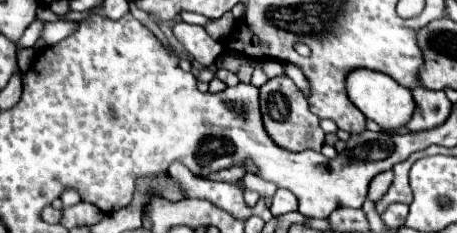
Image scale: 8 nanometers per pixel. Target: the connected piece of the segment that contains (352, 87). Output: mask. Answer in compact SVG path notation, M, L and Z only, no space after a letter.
M359 68L359 70L353 70L349 76L347 76L347 94L351 98L351 102L373 122L377 122L383 130L387 132L397 132L401 130L411 118L413 118L413 112L415 112L415 100L413 100L413 94L397 84L393 78L381 74L381 72L373 72L373 70L367 70L367 68Z

